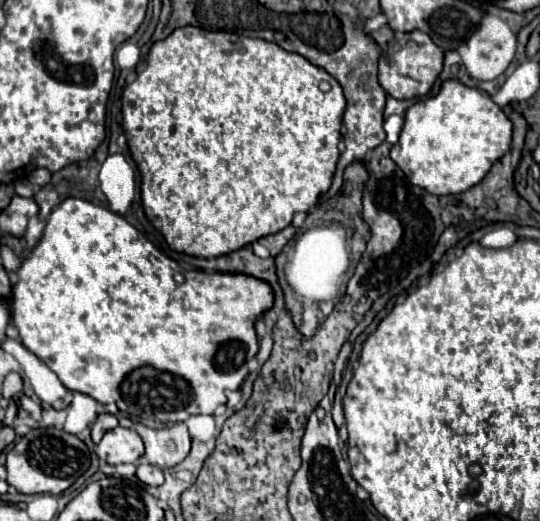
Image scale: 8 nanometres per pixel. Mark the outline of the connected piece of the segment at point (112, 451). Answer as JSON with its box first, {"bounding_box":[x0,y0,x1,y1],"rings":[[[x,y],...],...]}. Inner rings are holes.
{"bounding_box":[97,426,143,464],"rings":[[[117,426],[105,432],[103,440],[97,444],[97,456],[107,464],[123,464],[123,462],[137,462],[143,456],[143,442],[141,436],[131,430]]]}

